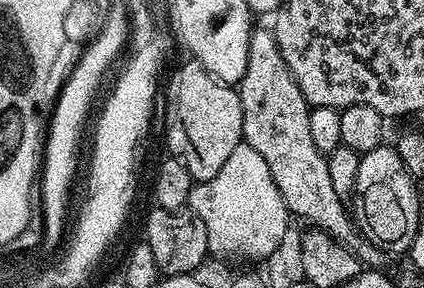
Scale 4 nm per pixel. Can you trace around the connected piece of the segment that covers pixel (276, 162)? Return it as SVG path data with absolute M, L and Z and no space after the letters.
M255 27L250 34L248 42L248 68L244 70L244 78L237 85L238 97L240 98L240 110L242 111L242 139L245 144L252 146L252 150L268 162L268 170L272 170L272 182L276 182L276 190L280 190L280 198L284 198L287 210L291 217L307 220L307 225L319 228L334 240L340 241L347 250L356 254L359 265L370 270L378 270L383 267L382 263L388 260L387 253L380 249L368 238L359 232L353 217L342 206L343 197L336 194L332 187L332 177L328 174L328 162L326 156L320 150L316 150L312 142L312 133L308 127L308 114L310 105L307 104L300 86L292 78L284 62L280 50L276 46L276 38L269 27Z

